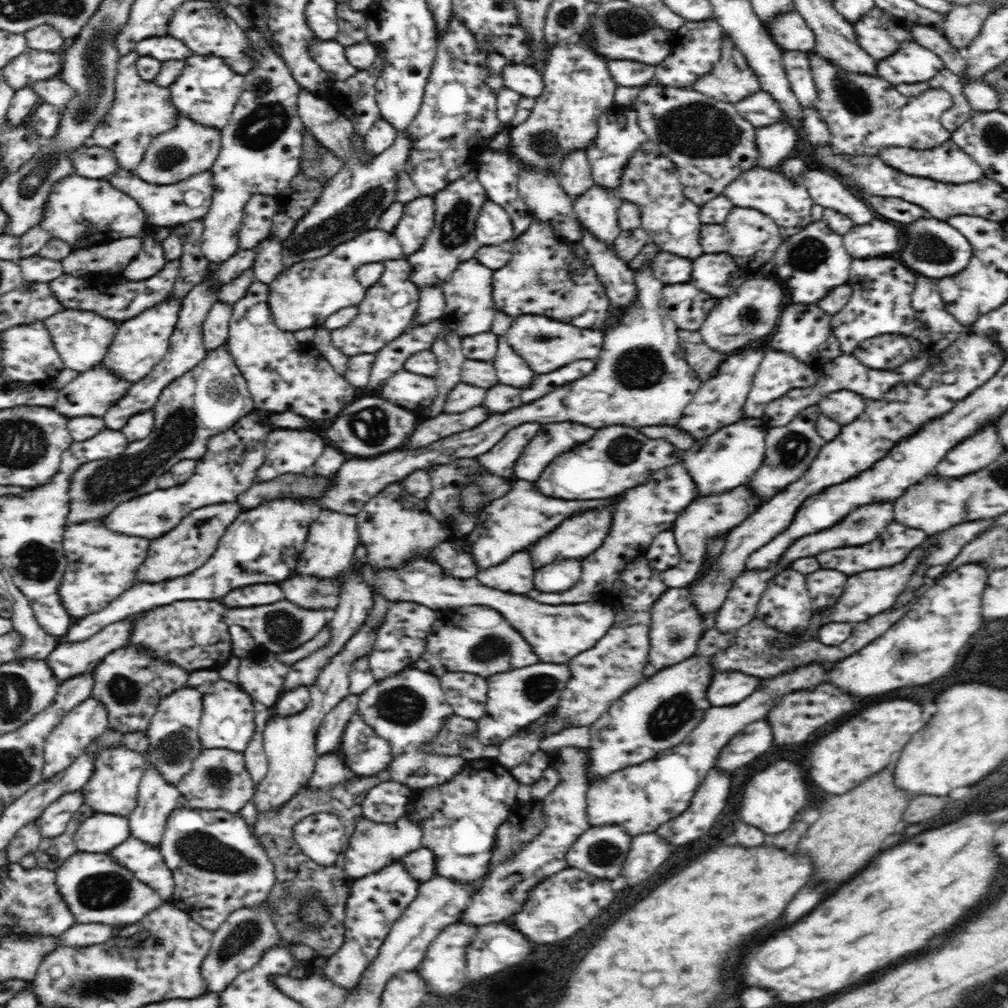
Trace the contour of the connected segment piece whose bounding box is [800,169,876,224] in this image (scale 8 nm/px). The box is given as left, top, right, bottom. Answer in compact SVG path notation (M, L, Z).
M808 169L801 177L801 182L808 189L814 204L824 208L833 208L854 220L854 224L870 224L876 214L870 212L866 201L852 193L840 178L826 174L826 170Z

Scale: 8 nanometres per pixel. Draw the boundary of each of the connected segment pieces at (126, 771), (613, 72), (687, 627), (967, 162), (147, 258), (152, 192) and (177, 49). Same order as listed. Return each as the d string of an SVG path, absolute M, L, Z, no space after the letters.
M114 745L95 752L93 773L82 788L83 804L95 812L110 813L127 817L136 808L139 784L148 764L146 755L124 745Z
M609 60L607 70L617 86L646 86L654 77L654 66L636 60Z
M667 588L651 609L650 651L643 670L643 678L648 679L664 668L694 657L698 640L704 636L704 618L694 603L688 588Z
M952 140L924 150L910 147L884 147L879 150L879 157L885 164L904 173L904 175L930 178L930 180L938 180L938 182L946 182L946 184L976 182L984 176L984 171L975 160Z
M140 236L144 246L123 270L128 280L144 280L158 274L167 263L164 257L163 242L155 240L153 236Z
M121 168L114 176L104 179L114 187L131 196L144 211L147 224L156 227L168 227L186 224L187 222L204 218L212 206L214 192L213 175L210 171L200 172L187 180L166 185L148 184L136 176L135 172Z
M170 35L152 36L140 40L136 44L135 50L142 57L152 57L162 62L174 59L188 59L194 55L194 52L186 46L186 43Z

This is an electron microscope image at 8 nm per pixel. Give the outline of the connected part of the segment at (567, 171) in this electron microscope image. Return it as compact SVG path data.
M582 150L568 152L568 156L564 156L562 161L560 169L556 172L556 178L563 191L572 200L576 200L576 196L582 196L595 184L590 162Z

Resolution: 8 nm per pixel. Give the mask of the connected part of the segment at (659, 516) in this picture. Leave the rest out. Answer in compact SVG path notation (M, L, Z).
M681 462L656 470L644 484L628 488L622 494L616 503L608 536L604 538L600 548L596 548L596 552L584 557L582 578L572 590L564 594L544 594L532 590L526 596L542 604L582 604L600 600L600 596L612 588L616 578L620 578L620 572L626 568L627 562L636 559L636 556L645 556L654 538L661 532L671 530L678 515L698 496L700 494L696 483Z

